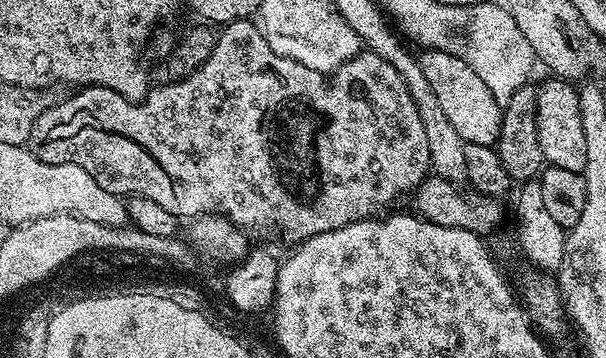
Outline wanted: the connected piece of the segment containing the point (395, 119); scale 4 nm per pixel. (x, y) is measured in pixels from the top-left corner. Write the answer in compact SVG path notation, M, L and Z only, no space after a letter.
M253 20L229 21L227 25L221 26L212 55L202 67L192 71L192 75L184 79L165 84L155 84L140 101L124 99L124 95L103 85L79 88L71 92L74 94L67 101L62 101L59 105L58 102L51 104L50 108L45 109L40 115L40 119L36 119L28 148L39 159L53 165L84 167L84 171L92 174L96 183L104 187L104 191L112 191L126 199L152 199L152 203L160 203L164 211L168 211L176 218L197 219L203 214L222 214L243 231L249 231L251 234L263 233L266 237L279 237L282 241L294 241L293 243L307 241L314 235L326 231L336 231L348 223L368 221L385 214L389 210L386 208L393 201L398 201L401 197L409 198L431 172L424 123L420 119L420 111L416 109L412 95L406 90L404 79L400 79L400 71L396 71L392 63L380 59L380 55L369 51L352 58L327 75L320 71L312 71L312 67L304 67L304 63L296 63L296 59L276 55L276 51L268 47L268 39Z

